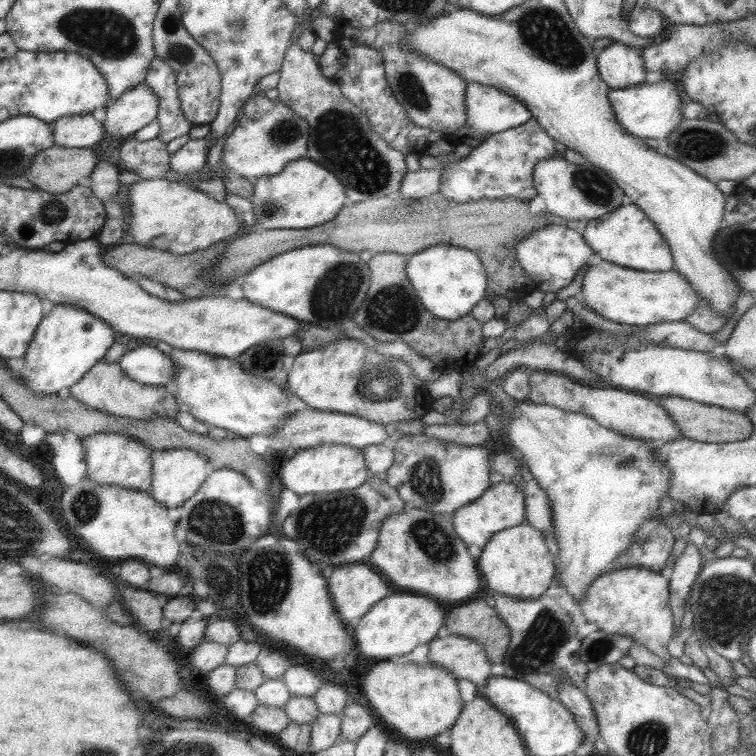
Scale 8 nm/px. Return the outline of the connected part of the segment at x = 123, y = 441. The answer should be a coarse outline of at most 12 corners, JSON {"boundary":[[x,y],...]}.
{"boundary":[[124,434],[83,438],[87,476],[150,493],[151,450]]}

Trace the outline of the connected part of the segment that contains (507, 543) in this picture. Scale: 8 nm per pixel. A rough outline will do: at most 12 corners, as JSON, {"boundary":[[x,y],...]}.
{"boundary":[[528,522],[493,534],[477,558],[491,594],[540,598],[554,549]]}

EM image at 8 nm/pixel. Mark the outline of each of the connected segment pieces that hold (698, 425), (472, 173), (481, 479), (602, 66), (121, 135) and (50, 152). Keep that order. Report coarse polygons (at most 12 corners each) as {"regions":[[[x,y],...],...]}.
{"regions":[[[662,396],[681,436],[707,443],[748,438],[744,413]],[[532,116],[447,166],[439,193],[458,204],[529,202],[535,166],[557,156]],[[396,441],[385,482],[452,516],[490,489],[489,446]],[[613,42],[597,52],[600,79],[611,89],[652,79],[640,50]],[[145,82],[106,106],[106,138],[131,138],[156,118]],[[54,145],[35,156],[25,176],[60,194],[90,178],[99,154]]]}

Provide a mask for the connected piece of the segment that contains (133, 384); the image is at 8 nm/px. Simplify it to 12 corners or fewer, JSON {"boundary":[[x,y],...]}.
{"boundary":[[96,363],[69,388],[80,404],[120,418],[176,420],[164,385]]}

